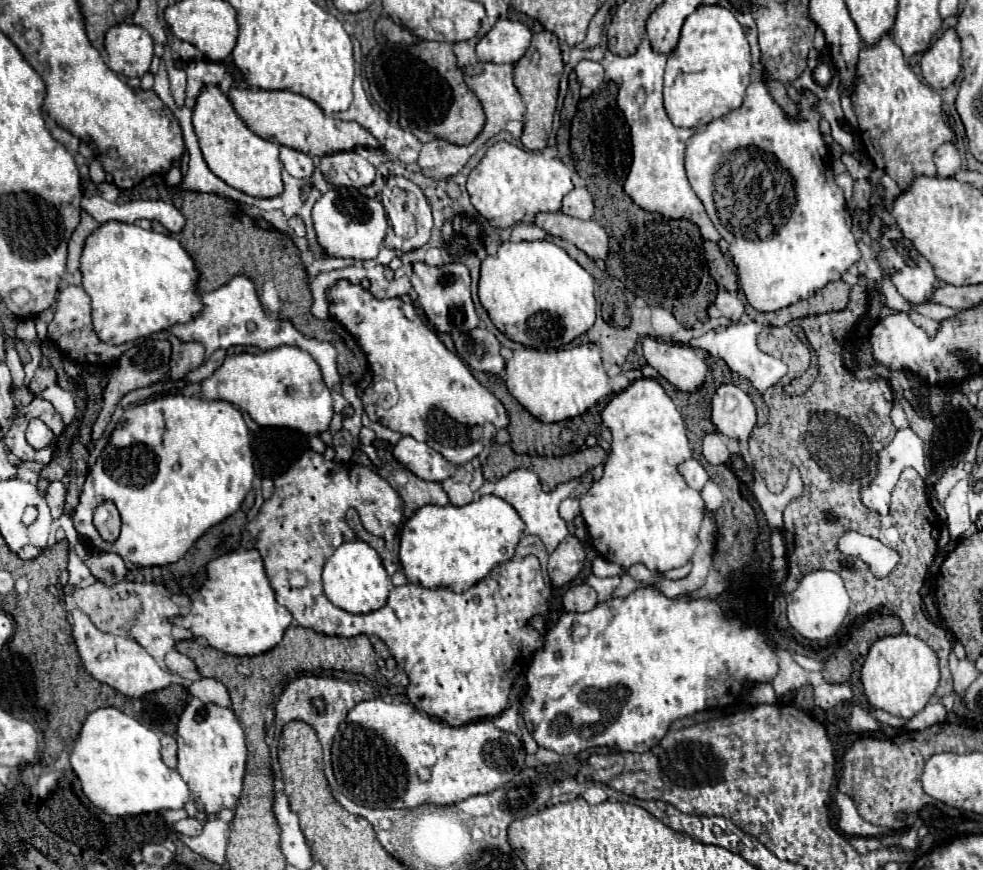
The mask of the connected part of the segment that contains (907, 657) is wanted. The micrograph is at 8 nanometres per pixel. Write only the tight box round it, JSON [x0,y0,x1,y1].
[861,634,939,718]

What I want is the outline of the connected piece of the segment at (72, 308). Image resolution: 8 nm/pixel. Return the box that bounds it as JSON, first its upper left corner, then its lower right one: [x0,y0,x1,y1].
[47,286,129,364]

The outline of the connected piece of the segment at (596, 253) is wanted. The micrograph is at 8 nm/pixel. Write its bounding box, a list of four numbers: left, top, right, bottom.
[535,212,609,260]

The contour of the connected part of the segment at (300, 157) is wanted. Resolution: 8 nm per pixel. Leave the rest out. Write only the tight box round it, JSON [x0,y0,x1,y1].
[281,146,313,178]

